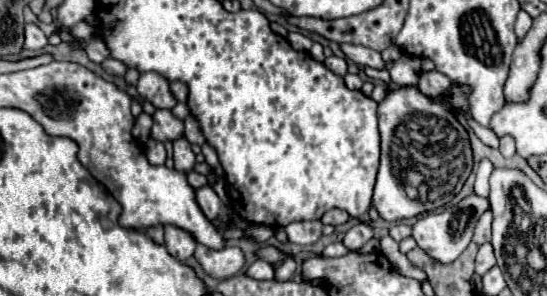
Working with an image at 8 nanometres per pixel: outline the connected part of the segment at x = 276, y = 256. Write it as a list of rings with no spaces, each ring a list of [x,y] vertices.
[[[264,246],[264,248],[260,248],[260,250],[258,250],[258,258],[266,260],[266,262],[270,262],[270,264],[278,264],[278,262],[286,260],[288,256],[286,256],[282,250],[274,248],[274,246]]]

